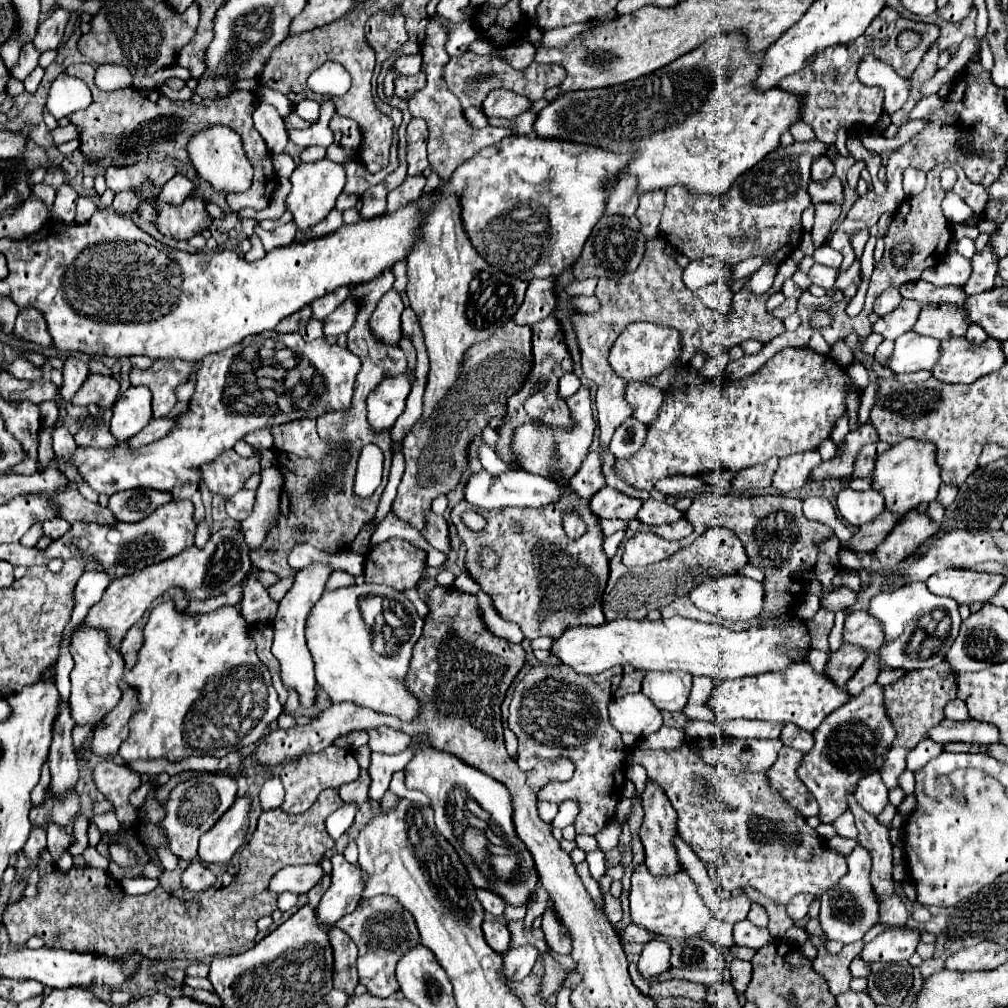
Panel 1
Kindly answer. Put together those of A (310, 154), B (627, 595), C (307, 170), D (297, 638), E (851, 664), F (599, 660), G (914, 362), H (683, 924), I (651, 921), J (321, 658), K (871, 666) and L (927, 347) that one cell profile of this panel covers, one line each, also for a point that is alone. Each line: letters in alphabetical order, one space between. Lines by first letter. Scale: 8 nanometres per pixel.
A
B
C
D
E
F
G L
H I
J
K

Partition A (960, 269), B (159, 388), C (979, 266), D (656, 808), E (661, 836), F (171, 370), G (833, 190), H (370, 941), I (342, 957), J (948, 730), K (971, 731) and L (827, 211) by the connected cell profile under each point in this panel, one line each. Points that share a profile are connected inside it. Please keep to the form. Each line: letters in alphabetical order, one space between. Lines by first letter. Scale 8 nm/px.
A
B F
C
D E
G
H
I
J K
L

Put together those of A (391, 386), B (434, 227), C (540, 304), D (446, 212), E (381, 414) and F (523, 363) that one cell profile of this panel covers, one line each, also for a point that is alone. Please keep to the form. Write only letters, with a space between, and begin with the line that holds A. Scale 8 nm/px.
A E
B D
C
F

